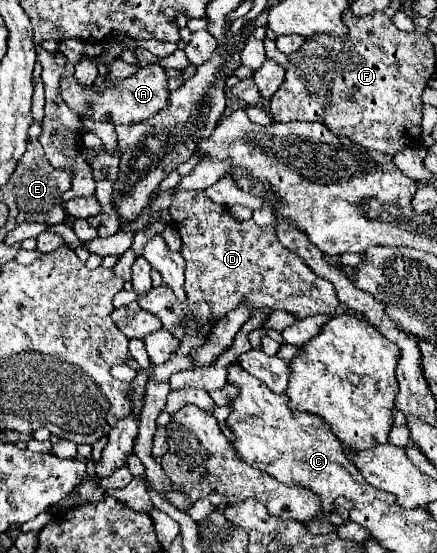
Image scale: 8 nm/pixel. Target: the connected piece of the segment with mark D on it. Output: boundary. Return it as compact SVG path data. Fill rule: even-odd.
M176 192L170 204L170 216L174 226L182 236L182 250L180 254L186 260L186 282L184 292L188 302L206 300L212 306L212 316L218 320L226 312L234 310L242 300L248 300L254 308L276 308L288 310L298 318L306 318L312 314L334 314L334 288L324 278L316 276L300 256L288 252L280 240L276 240L276 228L260 228L254 220L238 222L230 216L224 204L214 204L204 192Z

